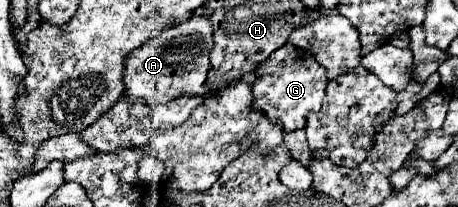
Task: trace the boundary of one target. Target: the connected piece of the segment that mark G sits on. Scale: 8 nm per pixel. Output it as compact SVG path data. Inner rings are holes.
M285 43L259 65L259 81L251 85L255 109L263 111L265 117L271 117L271 121L281 125L283 131L303 129L307 123L307 113L321 109L327 81L329 79L323 65L319 65L311 53L303 53L303 49L295 49L295 45ZM279 65L283 65L283 69L279 69Z

